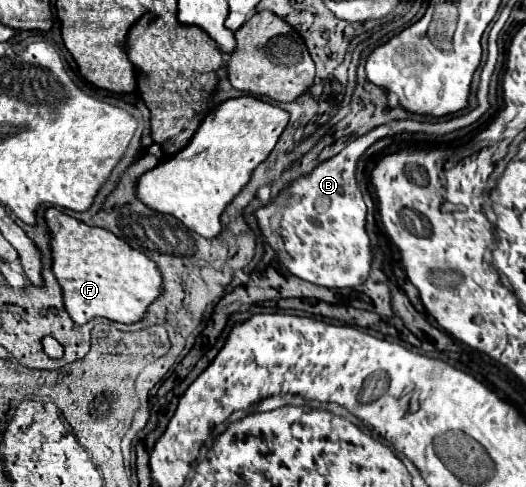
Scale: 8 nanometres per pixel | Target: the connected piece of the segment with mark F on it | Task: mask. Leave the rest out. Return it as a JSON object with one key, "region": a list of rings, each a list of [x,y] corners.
{"region":[[[55,207],[45,209],[45,223],[49,229],[53,275],[61,285],[65,311],[75,325],[95,317],[135,323],[145,315],[147,305],[161,293],[161,275],[145,253],[131,249],[113,233],[85,225]]]}

